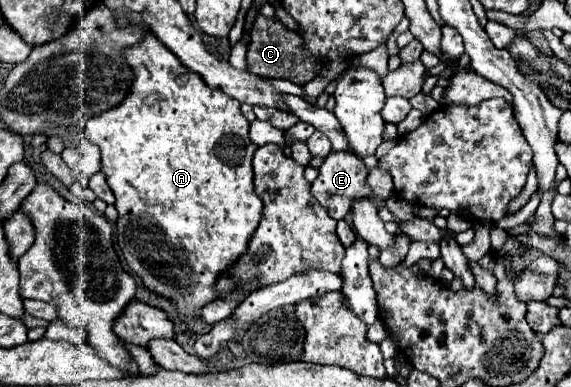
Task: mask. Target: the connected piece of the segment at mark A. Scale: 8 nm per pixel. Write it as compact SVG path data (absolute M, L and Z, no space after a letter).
M146 32L142 36L142 40L136 42L136 46L128 46L122 52L124 60L128 62L128 66L134 70L134 82L132 88L128 90L128 96L122 100L120 106L110 108L104 114L92 116L85 125L84 135L92 144L96 144L102 152L102 172L108 178L108 186L112 188L114 196L116 196L116 208L118 208L118 244L122 248L124 258L128 260L128 266L144 280L144 284L154 290L156 294L172 300L178 308L180 314L184 314L186 318L200 318L200 308L212 300L216 300L218 296L212 290L214 280L218 278L218 274L224 272L224 268L228 268L240 254L246 252L248 248L248 240L252 238L254 230L258 228L258 222L262 218L262 200L258 200L256 192L254 192L254 184L252 184L252 156L256 146L252 144L250 136L248 136L248 120L242 116L240 112L240 102L232 100L230 96L226 96L224 92L220 92L220 88L208 88L208 84L204 84L204 80L200 80L200 76L196 76L196 72L184 68L184 64L180 64L178 56L172 54L152 32Z

